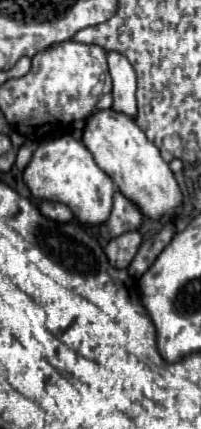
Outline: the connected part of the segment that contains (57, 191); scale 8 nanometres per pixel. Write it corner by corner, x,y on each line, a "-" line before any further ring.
64,135
54,141
42,143
34,151
28,167
24,169
22,179
28,185
32,197
68,205
74,217
84,225
98,225
110,215
114,183
96,165
88,147
82,141
76,141
72,135

